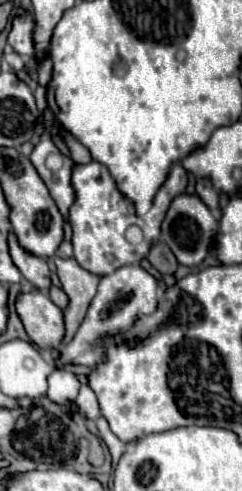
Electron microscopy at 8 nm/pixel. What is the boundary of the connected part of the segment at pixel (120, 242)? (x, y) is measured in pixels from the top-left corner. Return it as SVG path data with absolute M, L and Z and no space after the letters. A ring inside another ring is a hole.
M90 161L86 165L74 165L72 167L72 187L74 187L74 203L68 211L68 221L72 225L72 247L74 247L74 259L78 265L94 275L108 275L116 271L118 267L140 263L148 257L148 251L152 245L158 243L160 237L160 223L164 219L164 213L168 211L170 201L184 193L188 185L188 175L180 163L176 163L166 179L166 183L156 193L156 199L150 207L150 211L144 217L138 217L134 211L134 205L122 197L122 193L116 189L108 169L100 165L98 161ZM130 225L138 225L144 231L144 239L140 245L130 245L124 237L124 231Z

